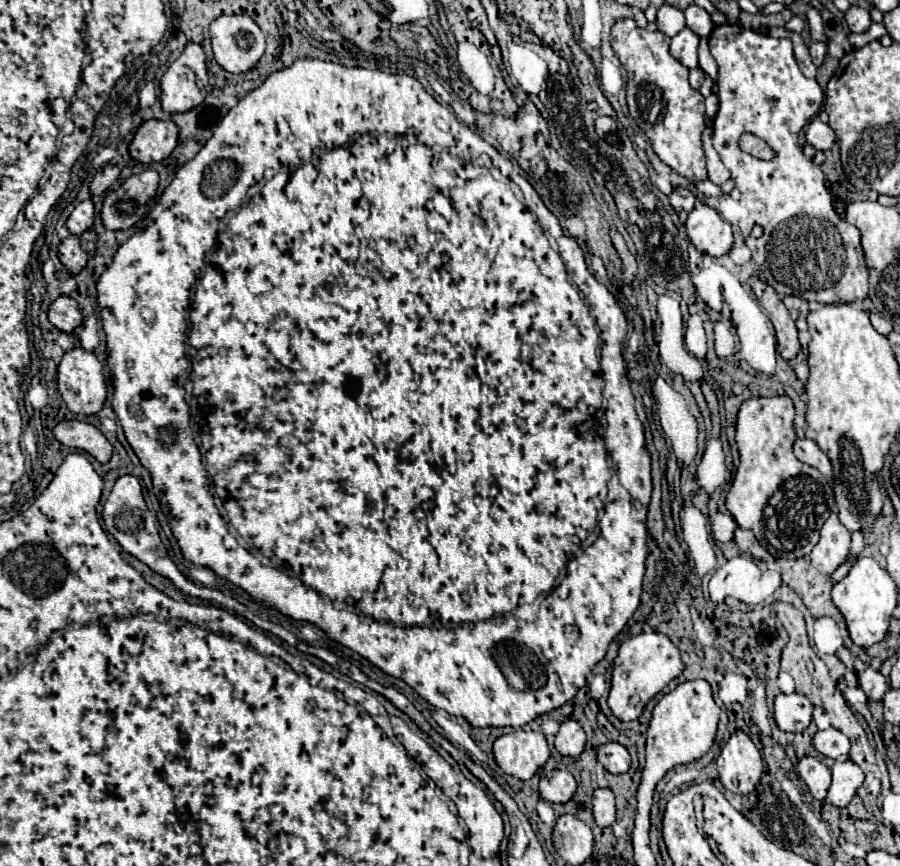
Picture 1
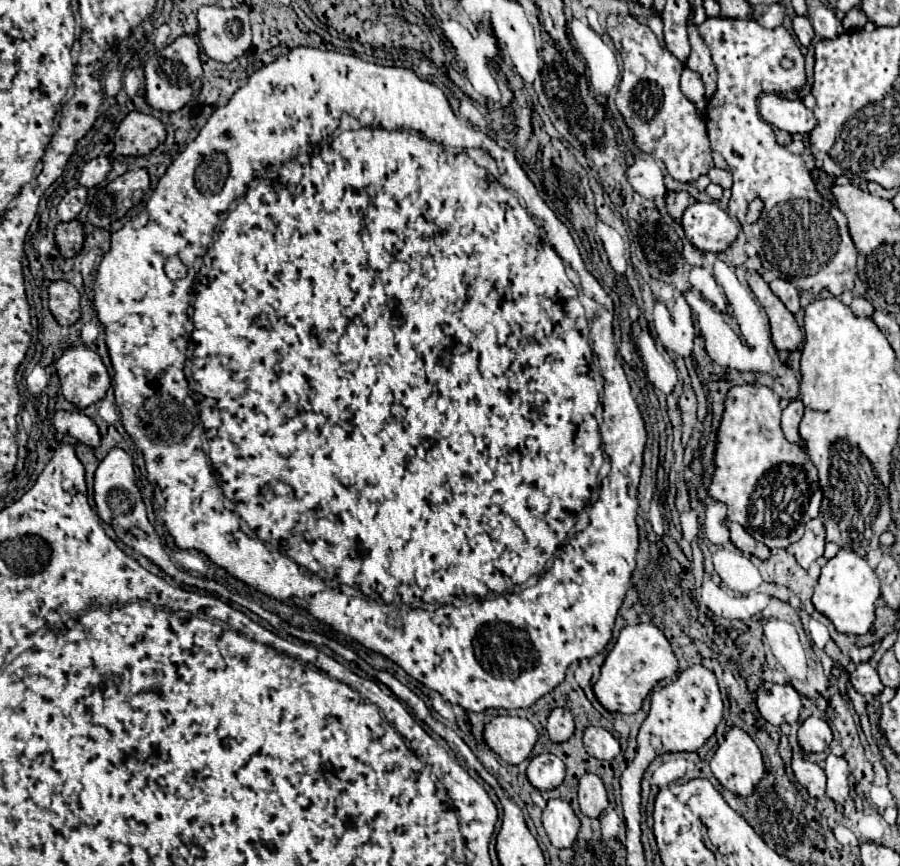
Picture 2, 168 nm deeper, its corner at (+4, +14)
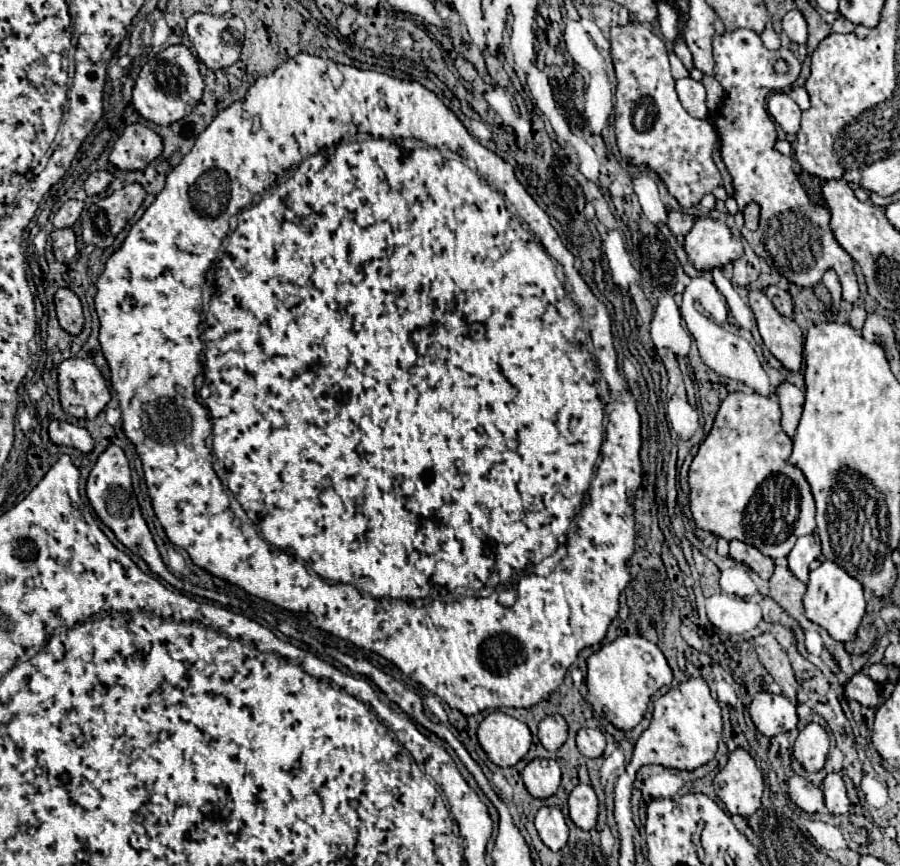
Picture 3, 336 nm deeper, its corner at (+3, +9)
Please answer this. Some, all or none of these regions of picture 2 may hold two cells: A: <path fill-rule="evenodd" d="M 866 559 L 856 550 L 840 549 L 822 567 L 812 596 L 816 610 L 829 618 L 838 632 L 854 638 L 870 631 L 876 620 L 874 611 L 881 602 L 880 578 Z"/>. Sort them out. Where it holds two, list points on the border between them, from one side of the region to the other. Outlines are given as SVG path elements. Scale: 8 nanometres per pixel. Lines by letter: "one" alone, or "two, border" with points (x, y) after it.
A: one

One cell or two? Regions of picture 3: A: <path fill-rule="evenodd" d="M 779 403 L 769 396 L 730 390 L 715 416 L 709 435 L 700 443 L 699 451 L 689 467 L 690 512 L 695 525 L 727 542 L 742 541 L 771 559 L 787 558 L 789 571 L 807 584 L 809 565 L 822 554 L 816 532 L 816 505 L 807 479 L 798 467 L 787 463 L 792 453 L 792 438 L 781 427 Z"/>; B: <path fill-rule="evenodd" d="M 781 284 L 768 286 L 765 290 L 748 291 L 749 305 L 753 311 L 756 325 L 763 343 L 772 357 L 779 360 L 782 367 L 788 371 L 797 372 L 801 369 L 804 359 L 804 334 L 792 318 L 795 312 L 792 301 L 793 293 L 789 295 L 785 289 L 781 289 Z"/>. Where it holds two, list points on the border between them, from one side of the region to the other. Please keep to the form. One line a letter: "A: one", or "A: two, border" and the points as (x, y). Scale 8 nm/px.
A: two, border (815, 532), (802, 535), (794, 543), (786, 557)
B: two, border (764, 290), (764, 294), (774, 308), (778, 312), (791, 317)

